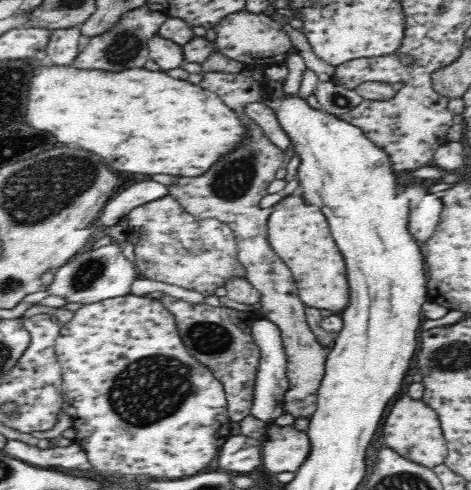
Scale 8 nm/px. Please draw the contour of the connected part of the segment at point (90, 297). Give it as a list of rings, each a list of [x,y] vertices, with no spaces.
[[[119,224],[110,226],[108,237],[110,238],[108,244],[96,250],[75,254],[67,264],[60,266],[54,271],[54,281],[50,286],[47,285],[49,287],[47,291],[39,291],[25,296],[23,303],[37,305],[49,295],[59,295],[71,303],[80,302],[87,305],[131,295],[131,283],[135,278],[139,277],[139,273],[123,255],[126,242],[123,226]]]

